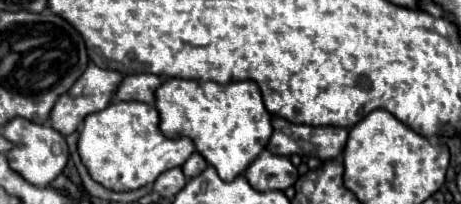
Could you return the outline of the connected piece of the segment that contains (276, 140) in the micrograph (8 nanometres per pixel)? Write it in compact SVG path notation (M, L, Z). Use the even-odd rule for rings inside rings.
M273 117L273 135L267 143L267 151L283 157L307 155L325 161L341 155L345 141L347 129L343 127L295 125L287 119Z

